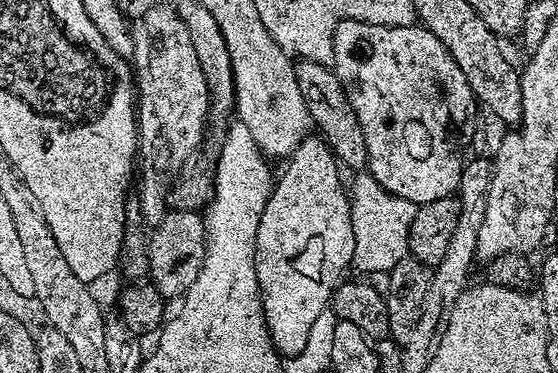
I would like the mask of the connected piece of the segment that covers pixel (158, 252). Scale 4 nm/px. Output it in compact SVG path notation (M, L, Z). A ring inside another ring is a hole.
M173 208L164 214L160 224L151 230L147 238L148 277L151 284L165 299L183 298L198 271L202 268L205 246L205 218L190 209Z

